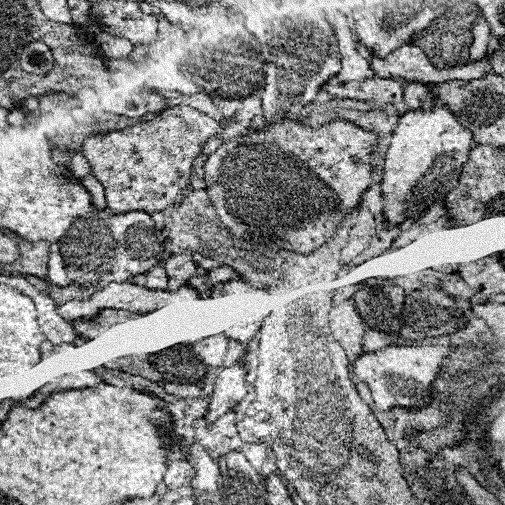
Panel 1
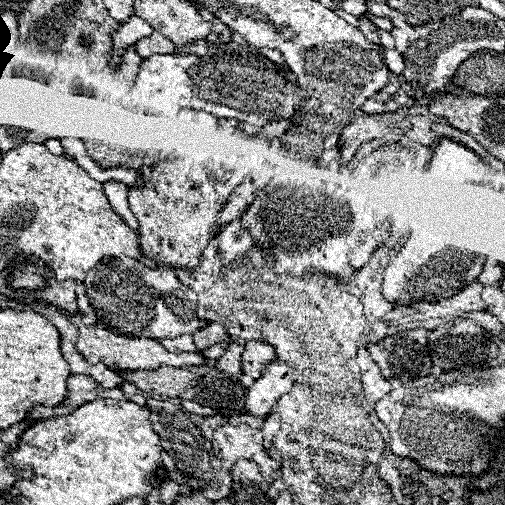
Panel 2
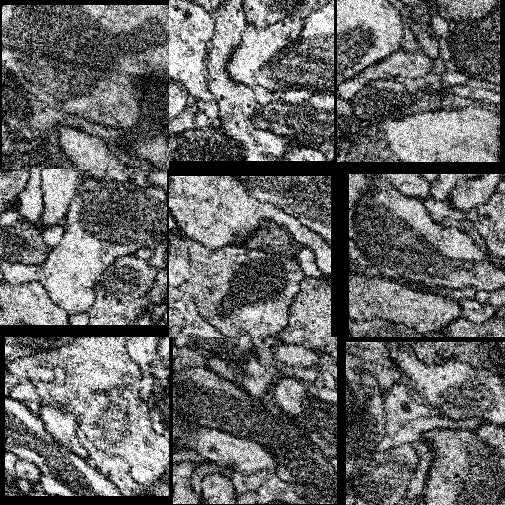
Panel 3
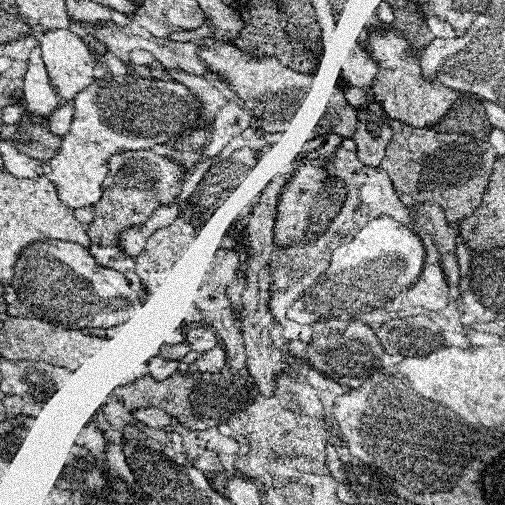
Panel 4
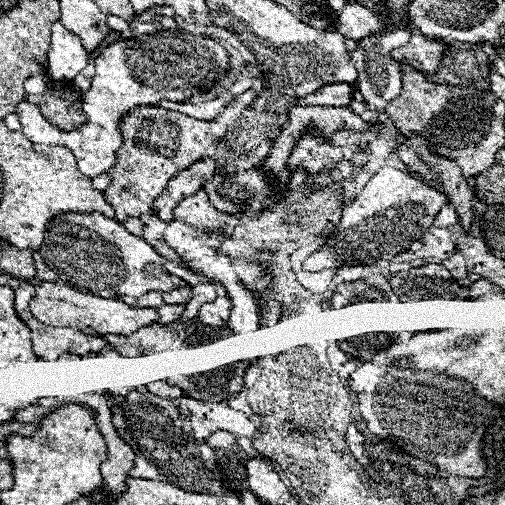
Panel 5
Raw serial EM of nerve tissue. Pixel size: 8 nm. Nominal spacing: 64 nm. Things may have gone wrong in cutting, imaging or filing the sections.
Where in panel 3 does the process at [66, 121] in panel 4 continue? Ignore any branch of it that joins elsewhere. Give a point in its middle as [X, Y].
[52, 236]

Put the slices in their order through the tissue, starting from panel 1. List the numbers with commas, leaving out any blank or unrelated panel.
1, 2, 5, 4, 3

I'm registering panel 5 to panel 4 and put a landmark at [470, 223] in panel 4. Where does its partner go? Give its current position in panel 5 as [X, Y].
[482, 182]

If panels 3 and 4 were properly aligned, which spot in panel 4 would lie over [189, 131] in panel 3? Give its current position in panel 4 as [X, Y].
[217, 370]

